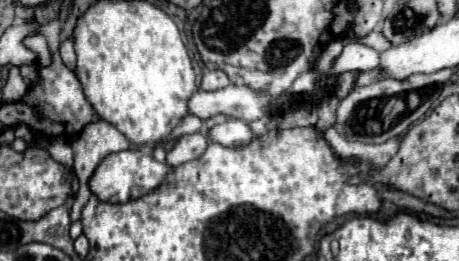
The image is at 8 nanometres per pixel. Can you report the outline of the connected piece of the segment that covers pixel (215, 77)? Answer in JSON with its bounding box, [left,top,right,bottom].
[200,70,230,90]

